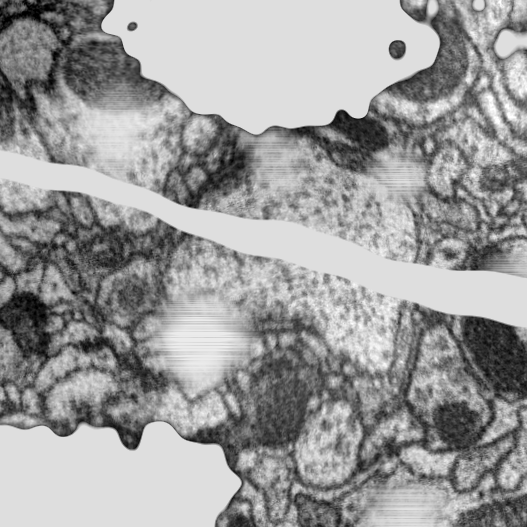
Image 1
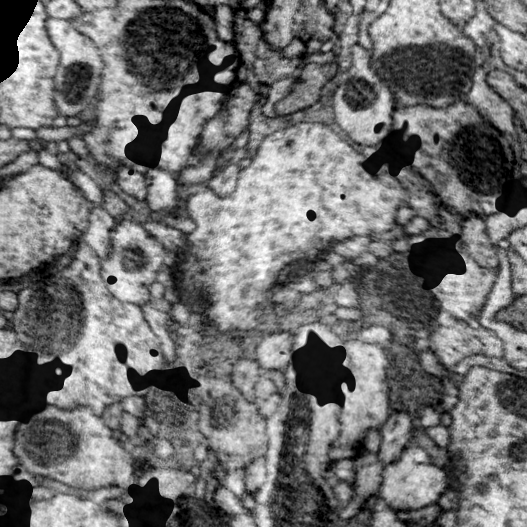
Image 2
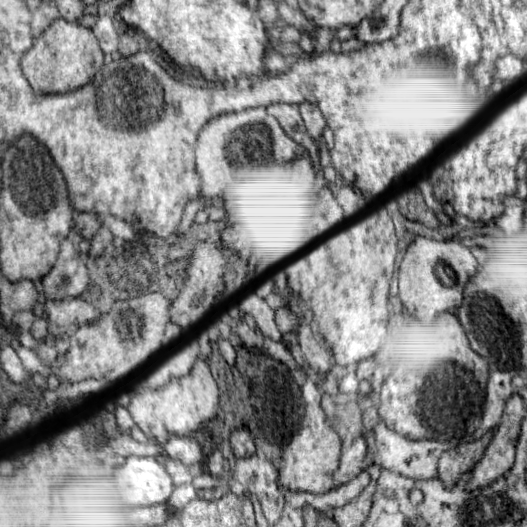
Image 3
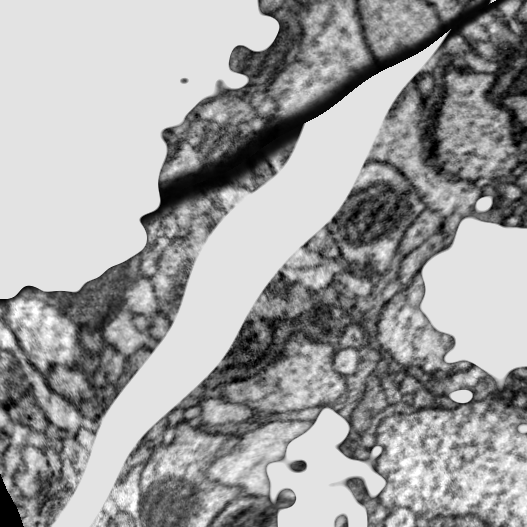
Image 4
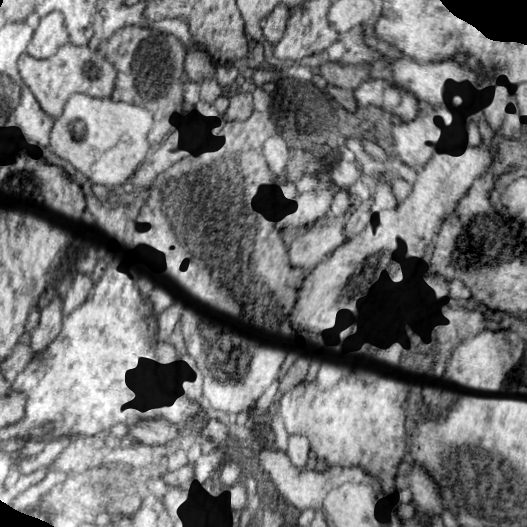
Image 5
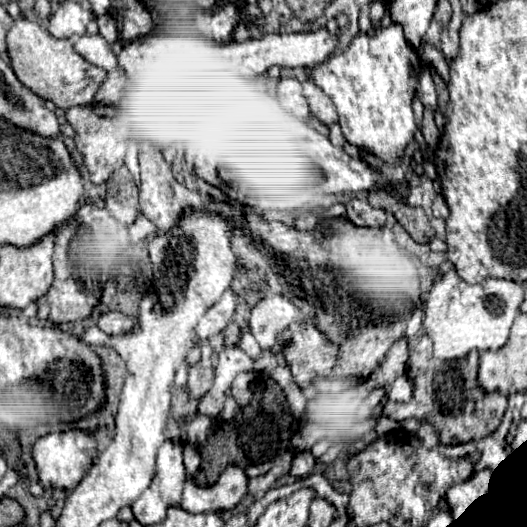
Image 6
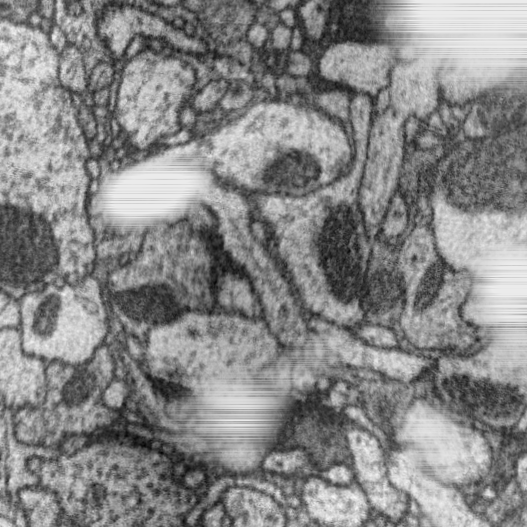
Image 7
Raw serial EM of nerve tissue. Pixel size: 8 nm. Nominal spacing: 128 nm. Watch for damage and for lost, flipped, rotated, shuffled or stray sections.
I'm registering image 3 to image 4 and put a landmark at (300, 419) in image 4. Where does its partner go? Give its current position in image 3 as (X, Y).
(401, 273)

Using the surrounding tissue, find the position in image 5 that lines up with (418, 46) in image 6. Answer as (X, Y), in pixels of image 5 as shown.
(28, 377)

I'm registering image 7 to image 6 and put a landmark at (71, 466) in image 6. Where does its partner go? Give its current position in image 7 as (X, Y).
(456, 458)

